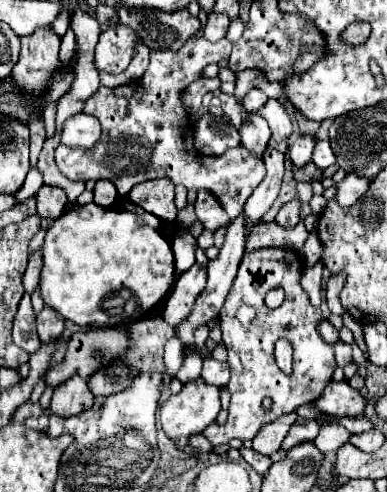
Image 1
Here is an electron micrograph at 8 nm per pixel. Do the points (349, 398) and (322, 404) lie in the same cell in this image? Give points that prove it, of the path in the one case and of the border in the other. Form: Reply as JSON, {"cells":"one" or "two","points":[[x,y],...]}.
{"cells":"one","points":[[335,396]]}

